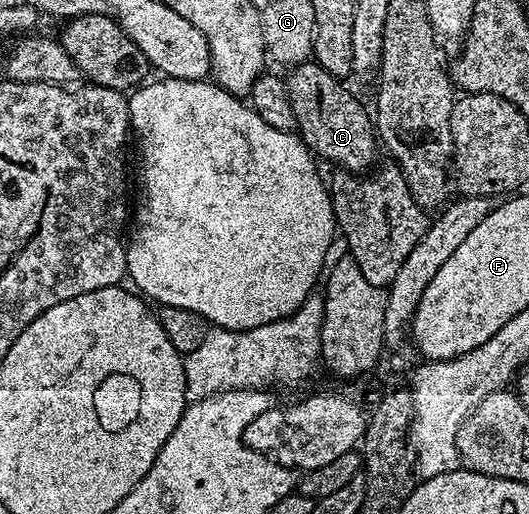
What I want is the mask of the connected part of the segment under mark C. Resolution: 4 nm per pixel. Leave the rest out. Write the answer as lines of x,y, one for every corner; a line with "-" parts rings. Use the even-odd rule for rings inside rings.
314,60
300,62
286,71
285,85
289,104
293,108
297,133
316,159
332,162
332,167
348,172
367,172
377,150
377,135
372,115
334,78

